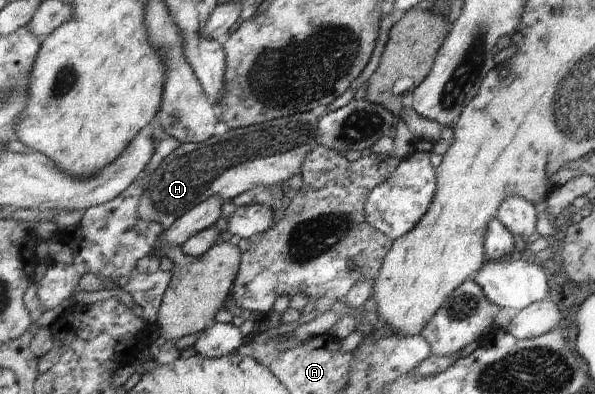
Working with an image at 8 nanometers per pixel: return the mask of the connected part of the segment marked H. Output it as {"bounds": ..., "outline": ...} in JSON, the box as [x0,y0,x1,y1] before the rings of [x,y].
{"bounds":[139,111,320,230],"outline":[[[314,111],[312,113],[302,112],[285,118],[276,118],[263,124],[236,130],[229,129],[225,134],[212,136],[210,140],[205,142],[181,144],[159,163],[158,169],[152,174],[149,186],[140,202],[139,214],[145,220],[160,223],[167,230],[176,223],[179,217],[212,196],[222,196],[226,201],[232,201],[235,197],[258,186],[280,186],[282,181],[290,181],[292,177],[301,175],[304,160],[316,146],[320,145],[318,140],[319,126],[312,127],[310,122],[296,117],[320,119],[318,115],[314,115]]]}

